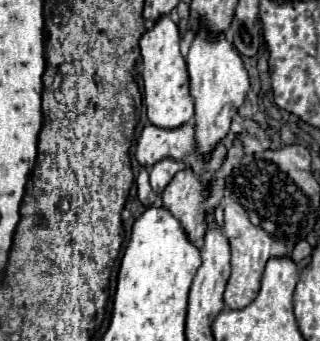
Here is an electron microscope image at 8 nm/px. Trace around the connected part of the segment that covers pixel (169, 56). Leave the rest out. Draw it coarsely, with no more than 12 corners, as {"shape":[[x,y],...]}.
{"shape":[[160,16],[140,38],[148,120],[178,128],[194,100],[178,26]]}

